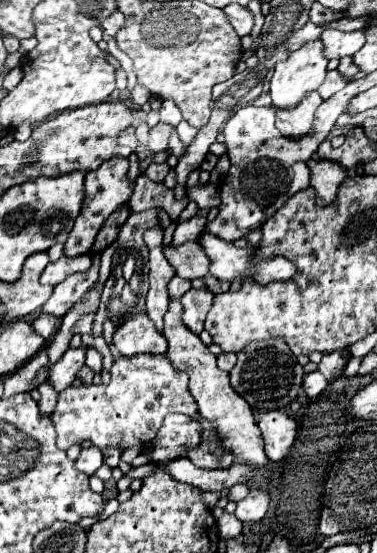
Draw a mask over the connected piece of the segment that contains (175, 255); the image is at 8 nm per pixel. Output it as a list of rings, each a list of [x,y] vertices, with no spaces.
[[[187,242],[179,247],[165,247],[167,261],[183,279],[203,279],[209,273],[209,257],[198,242]]]

